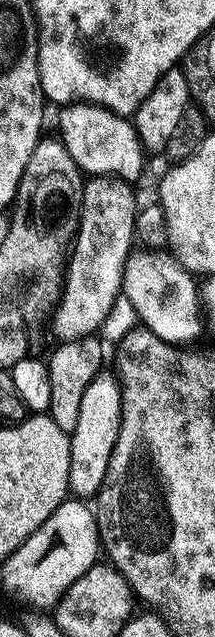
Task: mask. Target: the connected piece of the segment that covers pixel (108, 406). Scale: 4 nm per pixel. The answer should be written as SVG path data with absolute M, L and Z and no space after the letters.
M100 373L84 389L84 401L80 401L80 421L70 435L70 485L75 496L97 496L108 473L108 461L116 445L118 430L122 424L122 388L113 374Z

